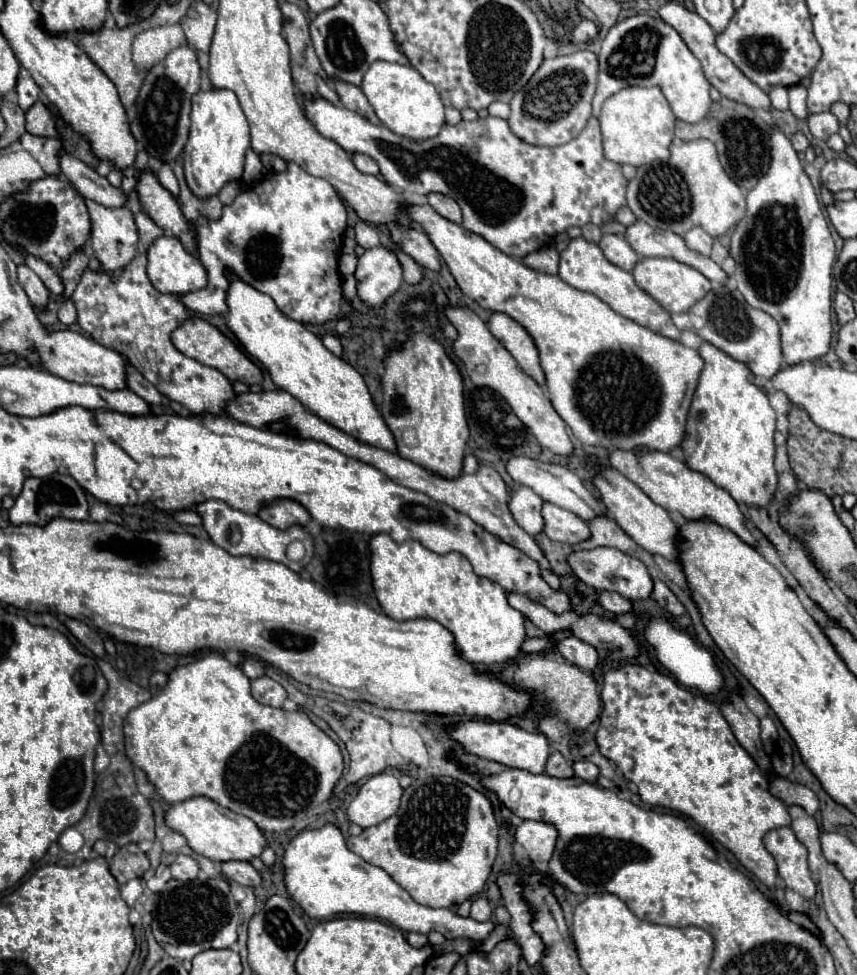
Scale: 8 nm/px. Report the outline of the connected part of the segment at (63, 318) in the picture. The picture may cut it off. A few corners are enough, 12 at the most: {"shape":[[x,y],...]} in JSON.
{"shape":[[71,299],[59,309],[59,321],[71,325],[77,321],[77,309]]}

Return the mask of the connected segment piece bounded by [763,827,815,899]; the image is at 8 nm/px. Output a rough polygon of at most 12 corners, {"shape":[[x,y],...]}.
{"shape":[[791,827],[763,839],[787,889],[813,899],[807,849]]}

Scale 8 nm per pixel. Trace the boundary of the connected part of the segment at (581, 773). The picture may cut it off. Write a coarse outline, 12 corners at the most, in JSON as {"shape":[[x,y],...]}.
{"shape":[[575,761],[573,771],[585,781],[595,781],[599,769],[589,761]]}

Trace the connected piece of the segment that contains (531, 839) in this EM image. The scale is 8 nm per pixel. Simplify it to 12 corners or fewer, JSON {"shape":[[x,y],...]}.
{"shape":[[523,821],[515,841],[533,863],[549,863],[557,829],[545,821]]}

